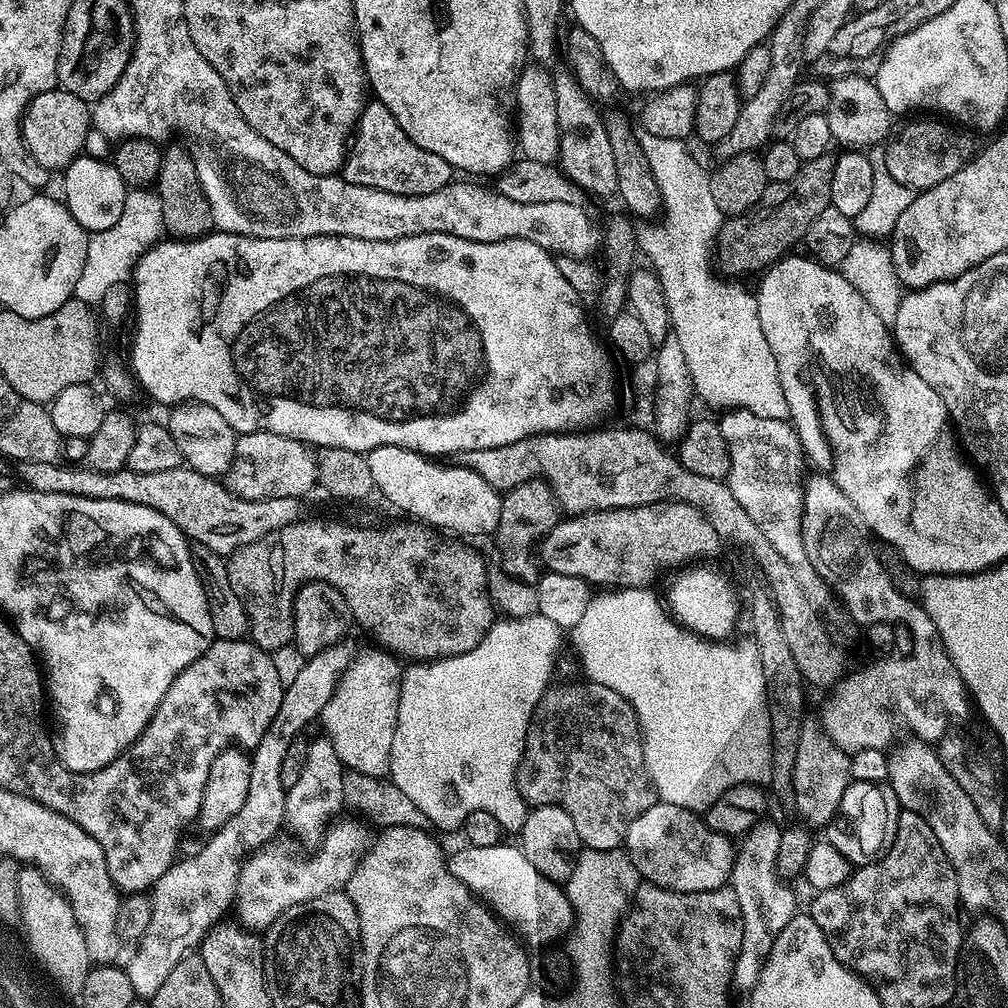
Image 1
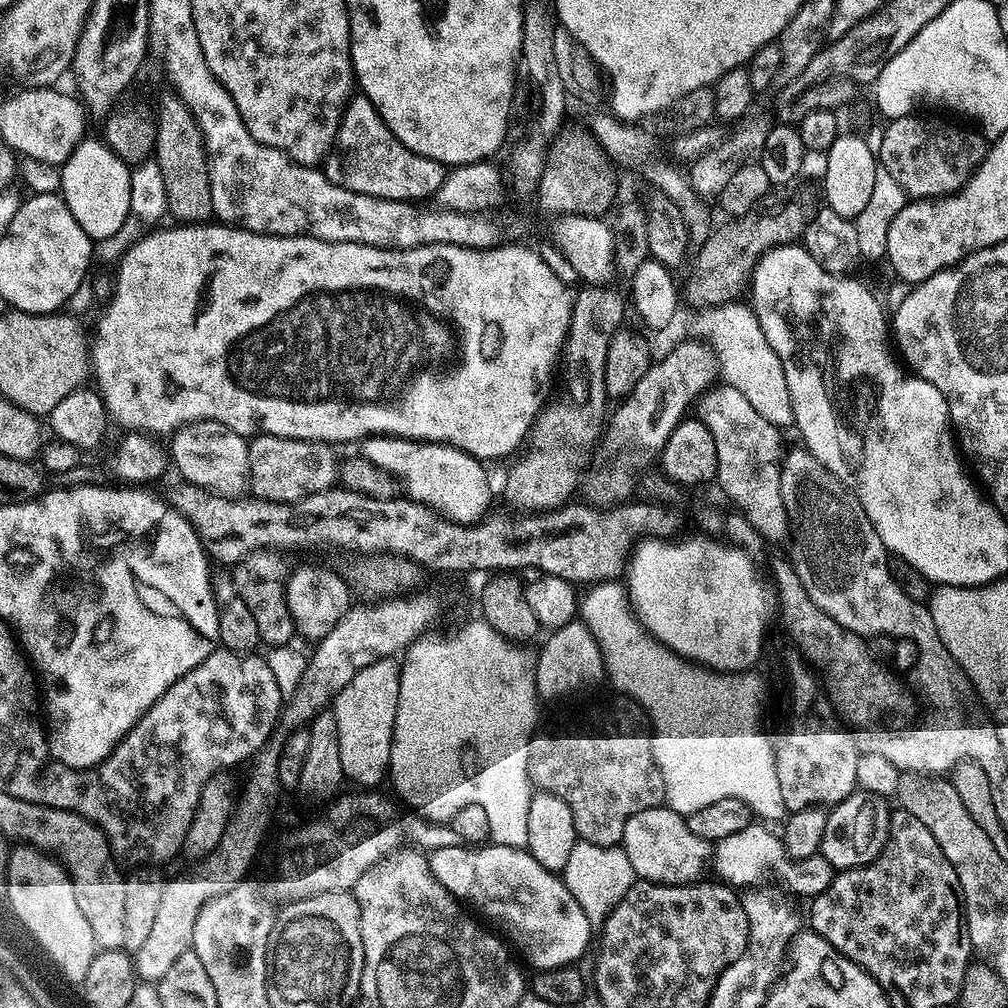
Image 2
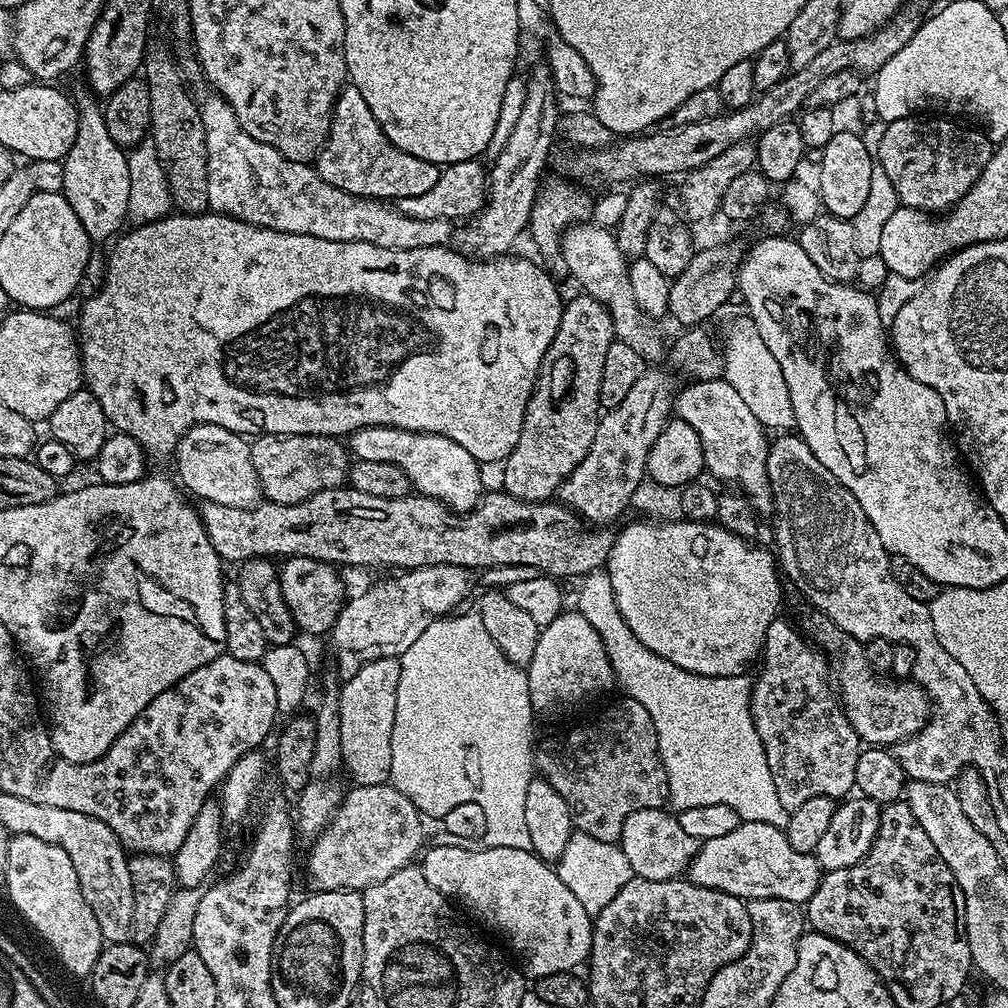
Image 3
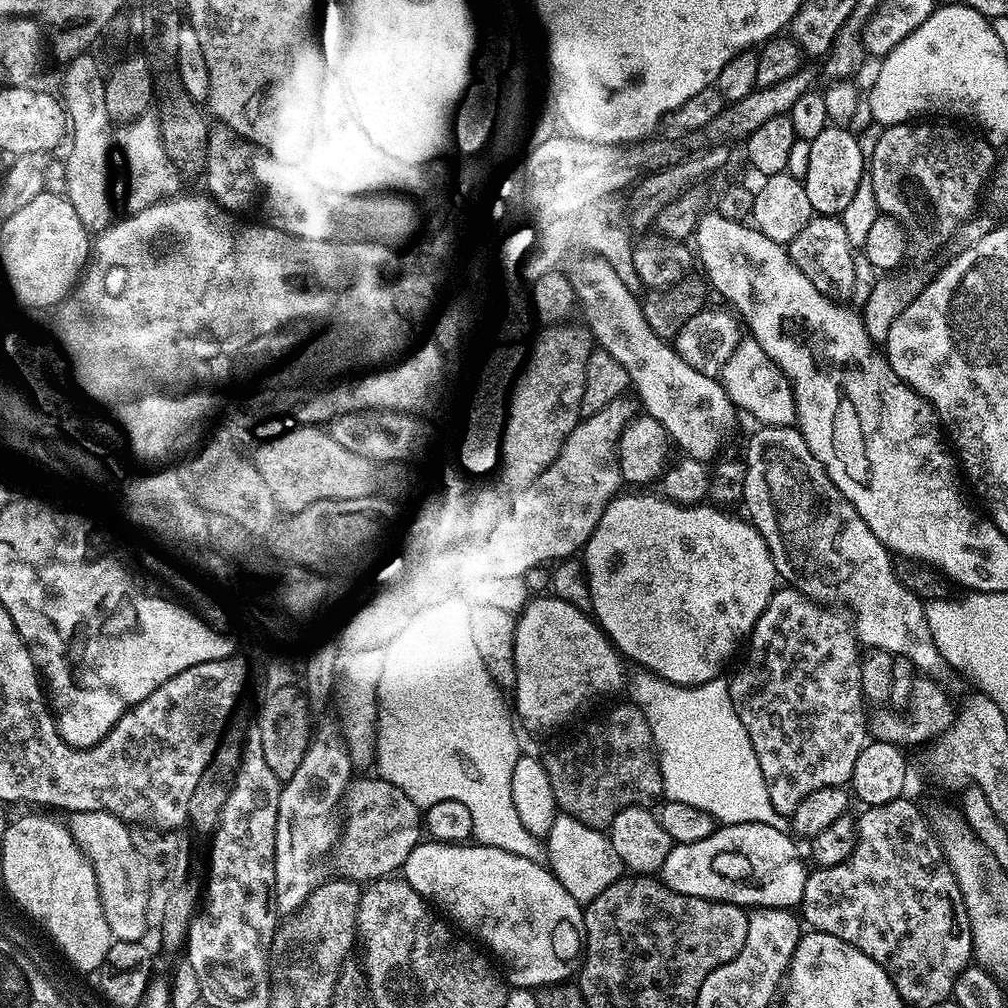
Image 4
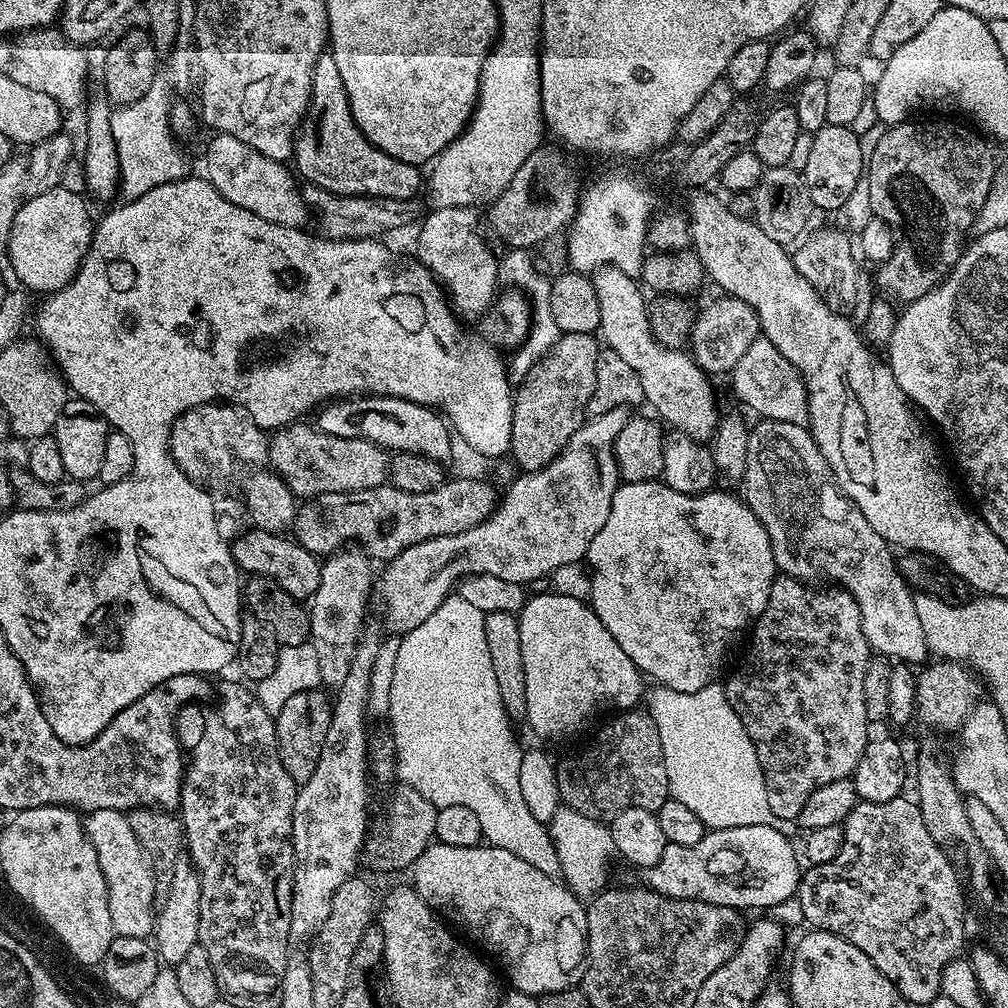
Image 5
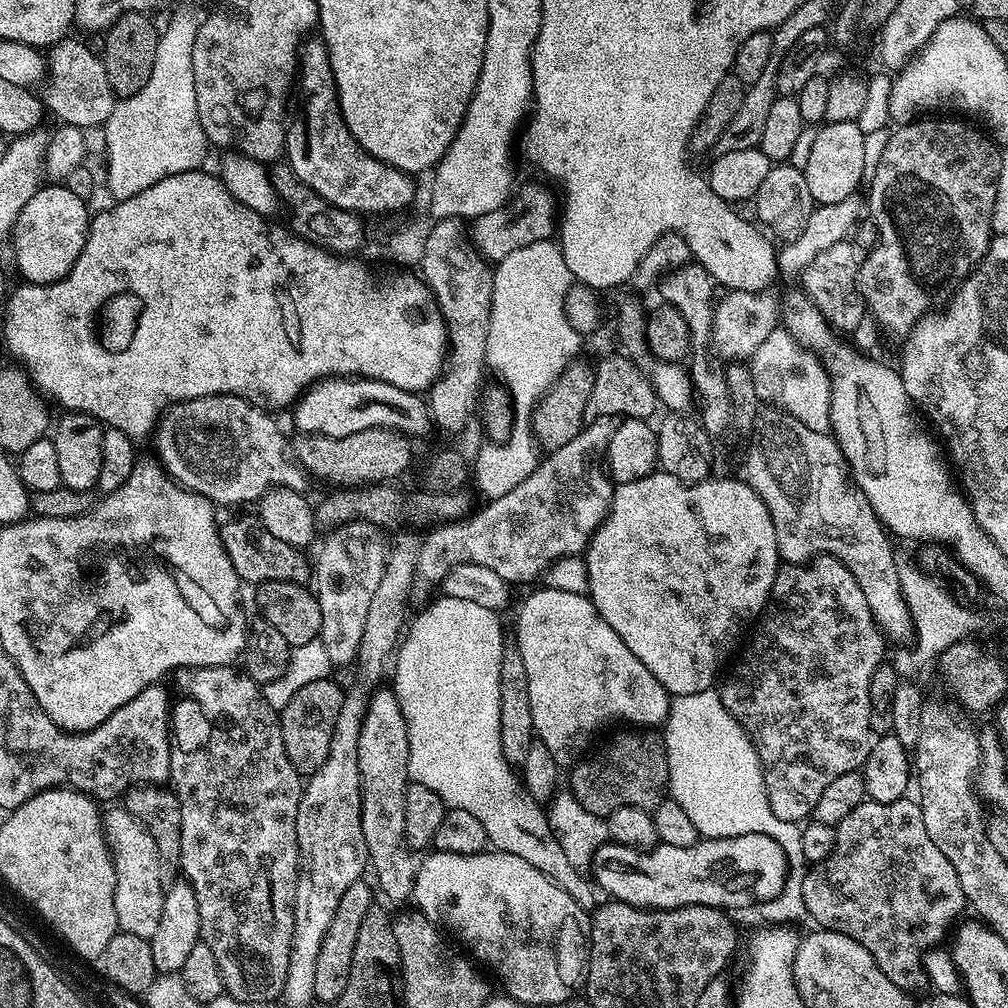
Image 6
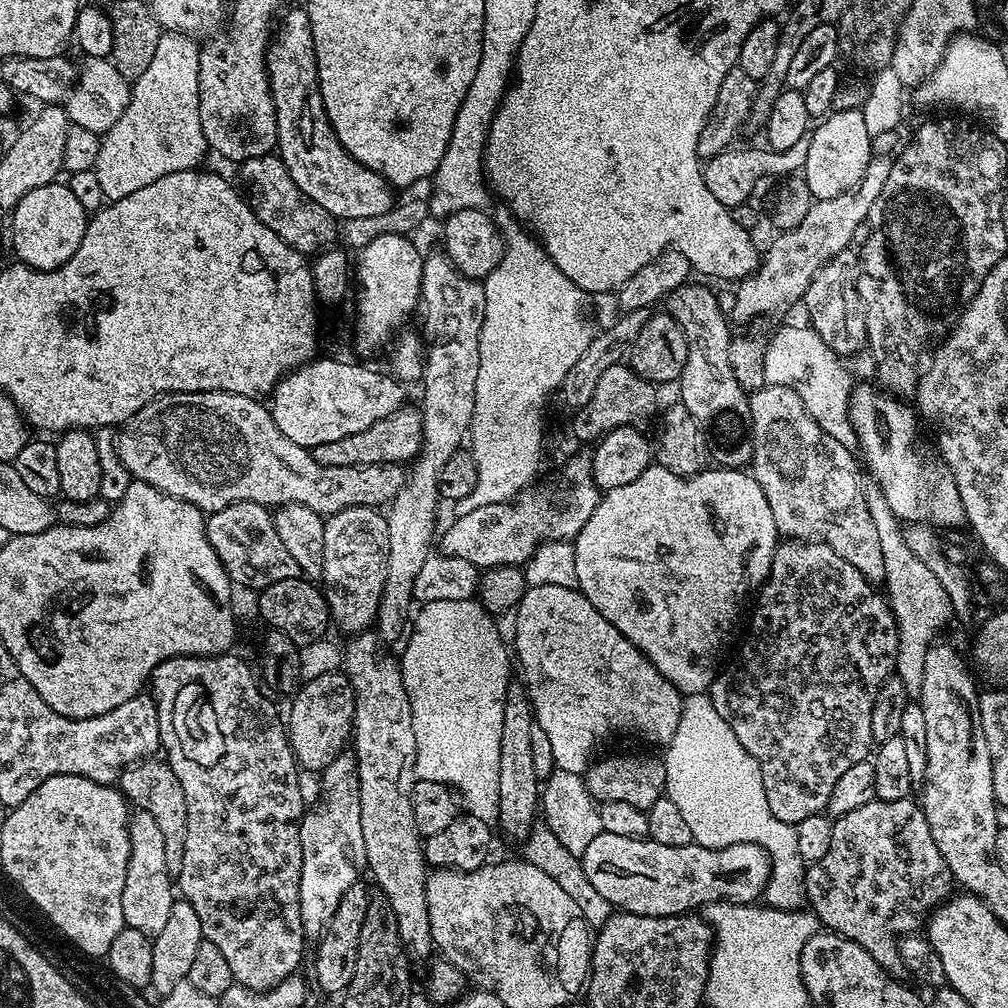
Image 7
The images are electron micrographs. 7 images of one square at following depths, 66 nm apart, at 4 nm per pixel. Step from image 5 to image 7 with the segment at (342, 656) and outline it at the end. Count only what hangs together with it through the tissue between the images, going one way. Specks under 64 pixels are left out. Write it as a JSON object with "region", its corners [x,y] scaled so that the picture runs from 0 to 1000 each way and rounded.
{"region":[[[345,503],[322,515],[320,524],[320,569],[319,585],[324,593],[328,618],[345,631],[364,626],[373,614],[379,585],[382,584],[386,564],[386,522],[384,513],[367,503]]]}

